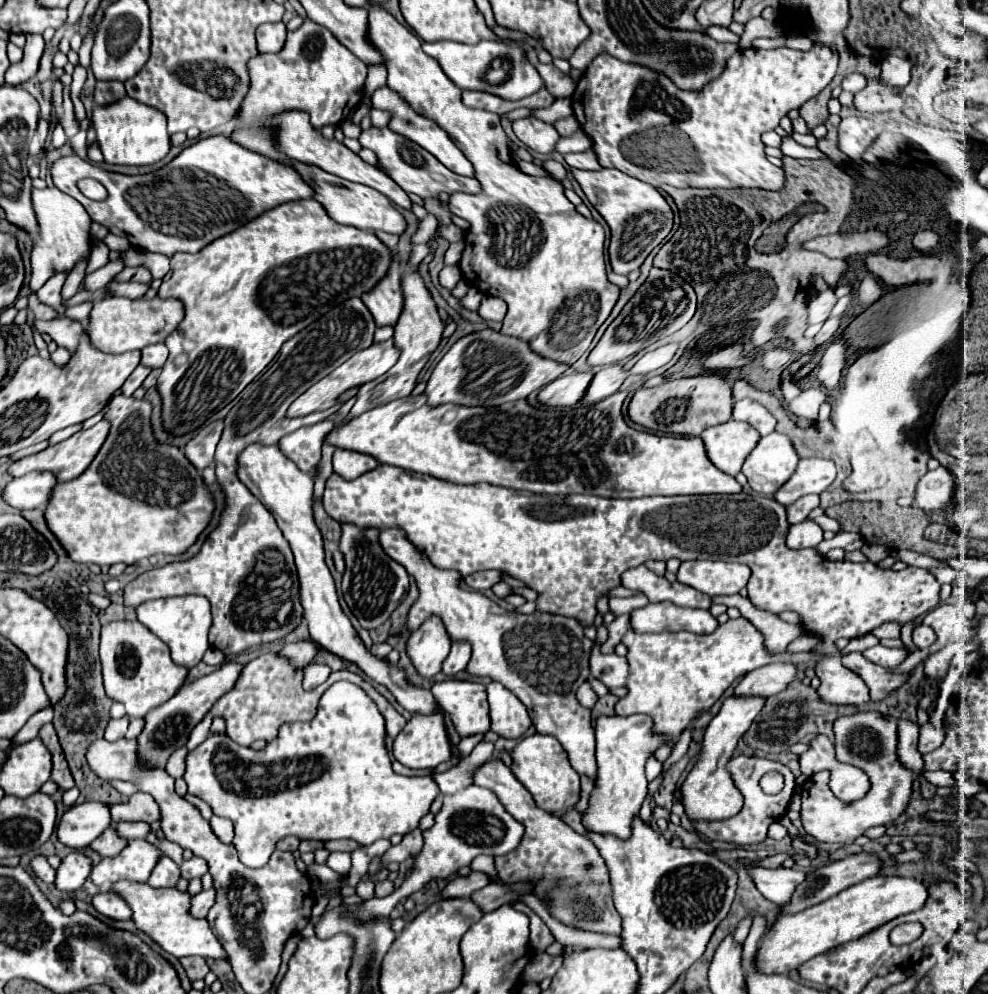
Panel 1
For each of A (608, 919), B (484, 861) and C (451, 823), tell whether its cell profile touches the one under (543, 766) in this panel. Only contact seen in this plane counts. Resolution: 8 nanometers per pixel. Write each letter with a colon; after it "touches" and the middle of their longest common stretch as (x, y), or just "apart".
A: touches (531, 794)
B: apart
C: apart

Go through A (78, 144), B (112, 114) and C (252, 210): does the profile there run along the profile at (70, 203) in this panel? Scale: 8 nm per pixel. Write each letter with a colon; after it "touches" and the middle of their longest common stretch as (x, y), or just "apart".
A: apart
B: apart
C: touches (75, 200)

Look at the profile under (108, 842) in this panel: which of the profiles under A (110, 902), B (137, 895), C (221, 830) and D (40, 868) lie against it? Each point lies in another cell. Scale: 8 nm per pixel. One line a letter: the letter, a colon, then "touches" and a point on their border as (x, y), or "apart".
A: apart
B: apart
C: apart
D: apart

